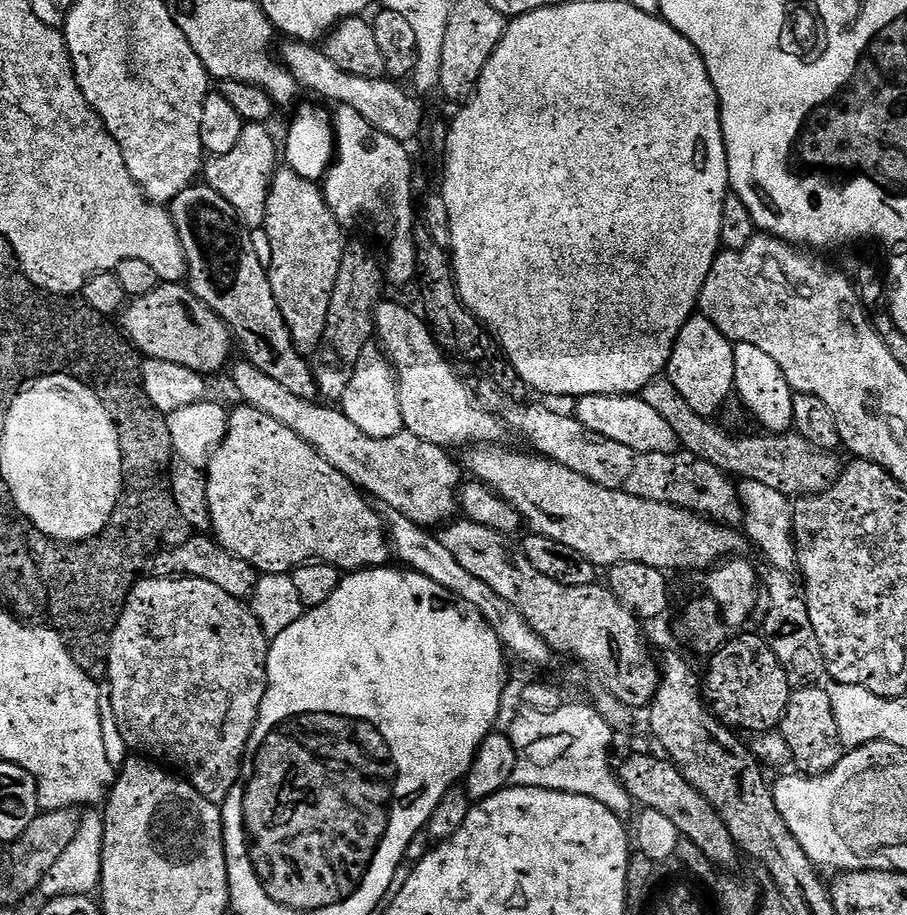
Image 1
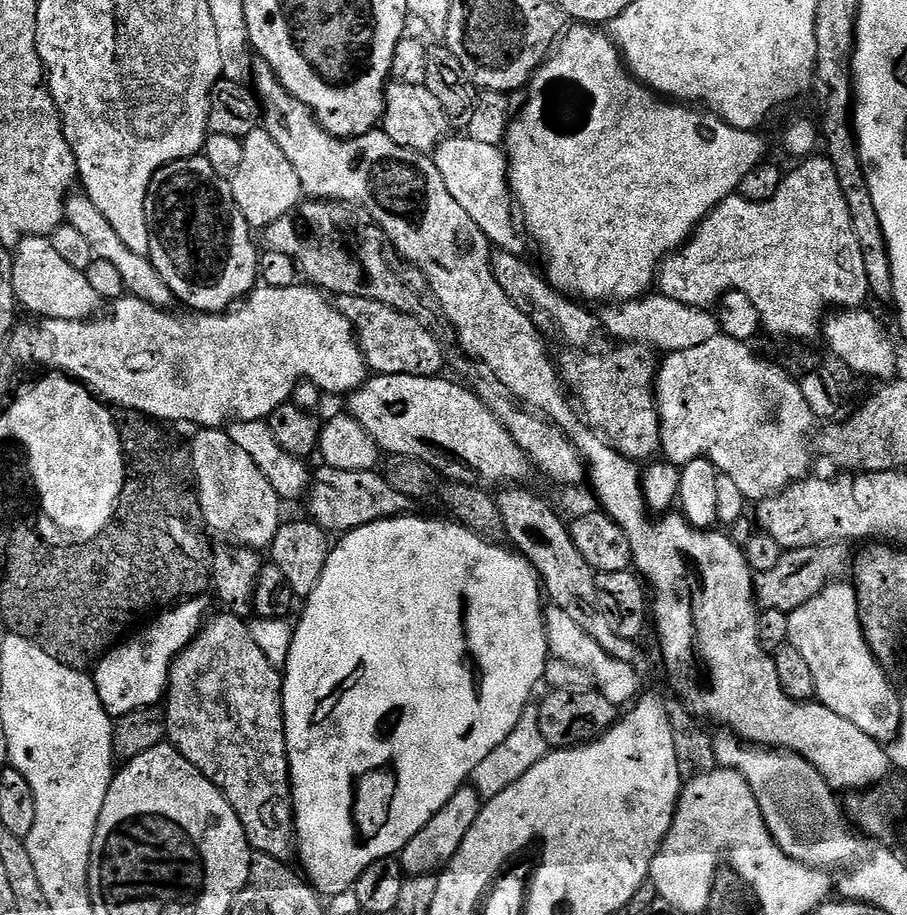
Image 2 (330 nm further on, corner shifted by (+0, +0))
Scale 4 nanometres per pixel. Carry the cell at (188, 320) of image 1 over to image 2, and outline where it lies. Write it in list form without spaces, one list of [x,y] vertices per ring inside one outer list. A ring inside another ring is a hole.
[[[28,236],[21,244],[15,245],[15,256],[12,261],[14,266],[14,294],[16,303],[36,318],[46,320],[91,320],[101,311],[102,301],[88,281],[87,271],[79,272],[69,262],[54,250],[51,239],[43,236]]]

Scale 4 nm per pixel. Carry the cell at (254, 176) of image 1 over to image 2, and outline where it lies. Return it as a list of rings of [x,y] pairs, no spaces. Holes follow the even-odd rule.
[[[257,126],[250,135],[243,137],[243,141],[242,162],[238,166],[238,174],[234,174],[230,181],[234,202],[238,210],[242,210],[242,218],[246,218],[249,226],[263,230],[299,209],[304,188],[298,182],[298,170],[290,166],[290,158],[282,154],[278,142],[274,142],[263,127]]]

